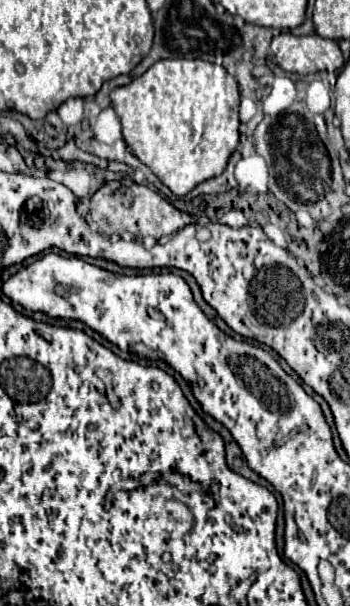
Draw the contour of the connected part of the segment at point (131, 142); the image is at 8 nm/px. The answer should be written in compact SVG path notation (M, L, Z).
M160 59L130 85L116 87L110 93L110 101L112 109L120 117L122 137L130 151L178 197L186 195L206 179L218 177L240 143L238 81L222 65L202 59Z

